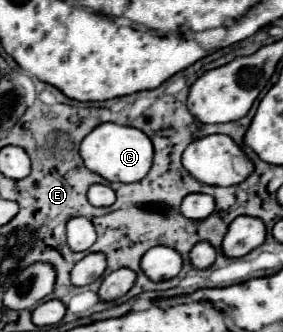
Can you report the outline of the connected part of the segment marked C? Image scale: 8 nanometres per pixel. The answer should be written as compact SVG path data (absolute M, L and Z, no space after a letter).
M104 122L96 126L80 144L80 156L88 170L100 174L110 182L138 182L152 168L152 142L150 138L132 126L120 126L114 122Z

